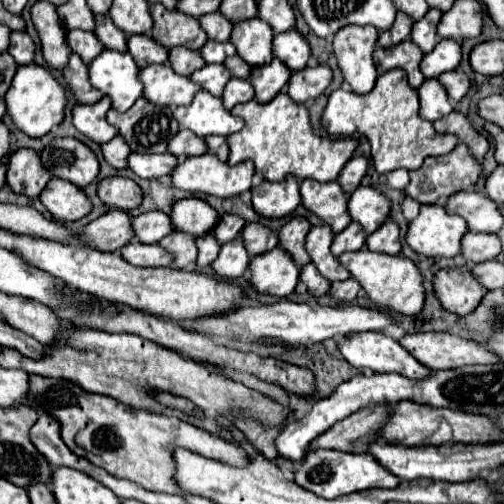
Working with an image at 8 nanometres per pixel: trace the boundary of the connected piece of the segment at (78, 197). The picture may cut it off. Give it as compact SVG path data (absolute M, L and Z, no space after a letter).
M54 177L40 195L42 205L60 221L76 221L86 217L92 211L92 203L86 193L74 183Z

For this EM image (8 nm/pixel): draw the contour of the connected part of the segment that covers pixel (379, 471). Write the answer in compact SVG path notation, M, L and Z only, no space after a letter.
M312 449L306 453L302 459L300 467L294 471L294 481L316 493L318 497L324 499L336 499L340 495L348 495L354 491L362 489L394 489L400 479L388 473L384 467L380 467L374 457L370 455L354 455L354 453L344 453L344 451L334 451L334 449Z

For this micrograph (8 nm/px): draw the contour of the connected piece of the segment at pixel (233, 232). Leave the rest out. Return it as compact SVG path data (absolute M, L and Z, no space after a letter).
M222 215L212 233L216 235L218 243L228 243L240 235L244 225L246 225L246 221L238 215Z

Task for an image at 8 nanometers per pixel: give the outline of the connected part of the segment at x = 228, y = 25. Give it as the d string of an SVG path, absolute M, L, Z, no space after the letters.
M220 11L200 17L200 25L208 33L208 37L214 41L228 41L232 35L232 27L234 27L232 21L228 21Z

